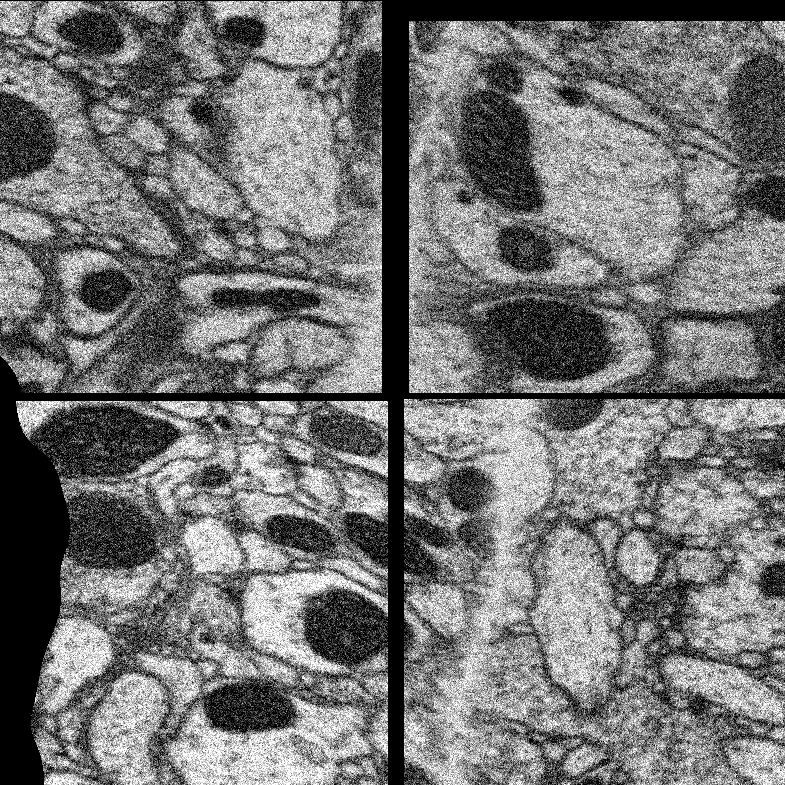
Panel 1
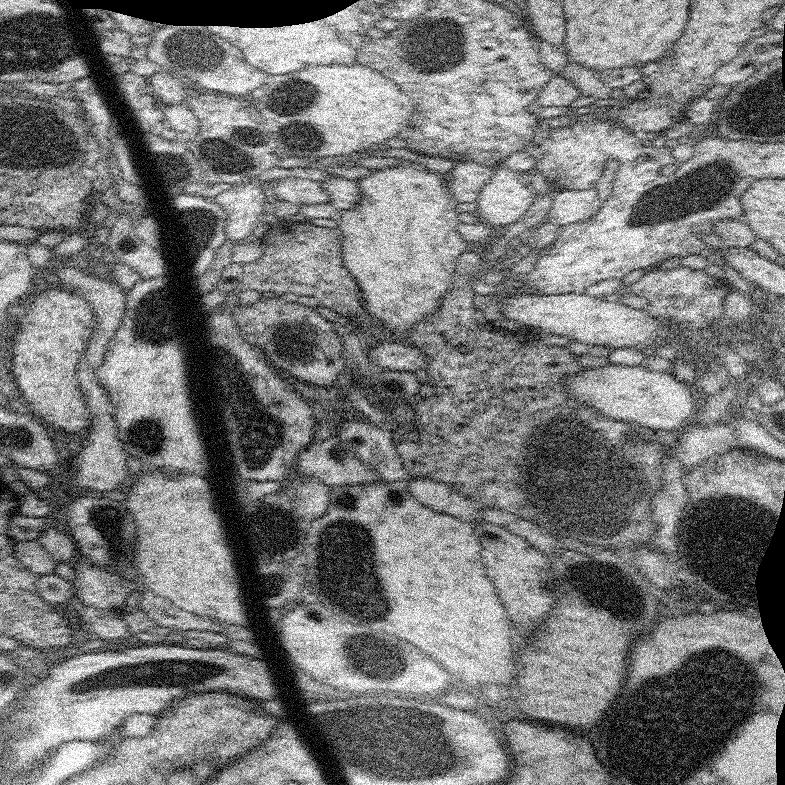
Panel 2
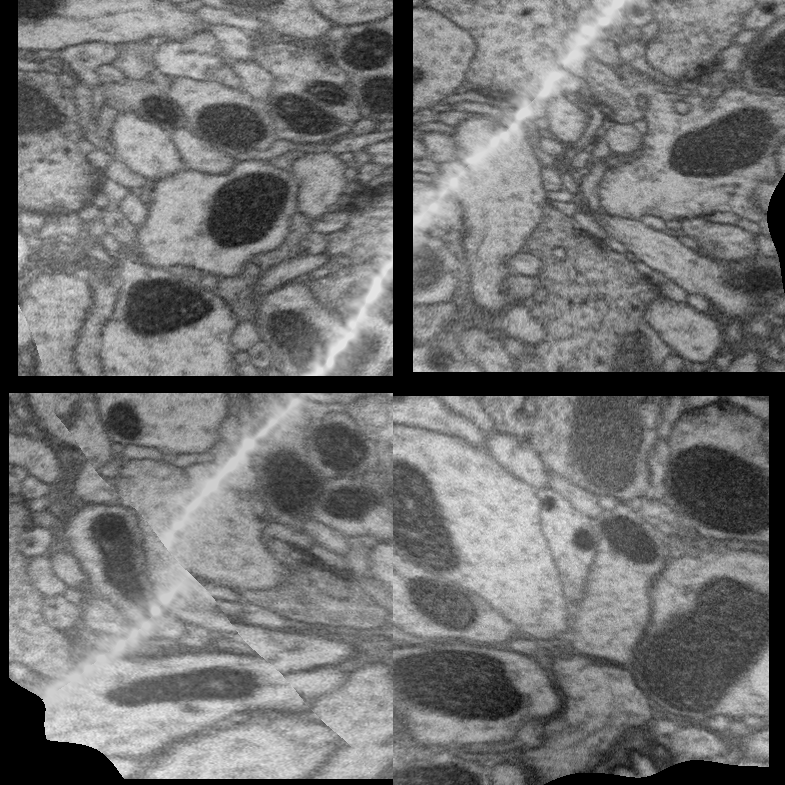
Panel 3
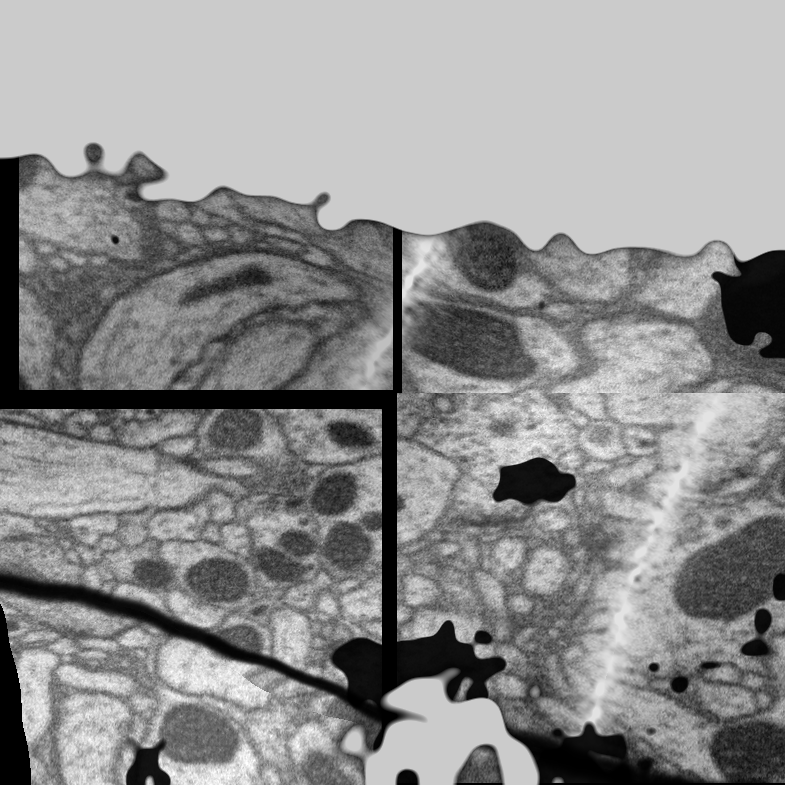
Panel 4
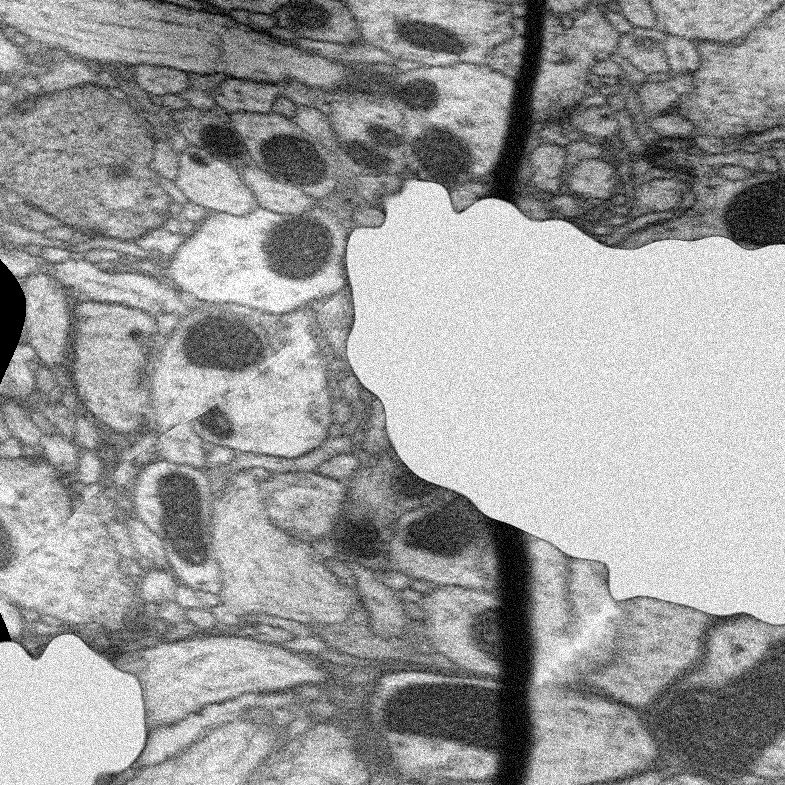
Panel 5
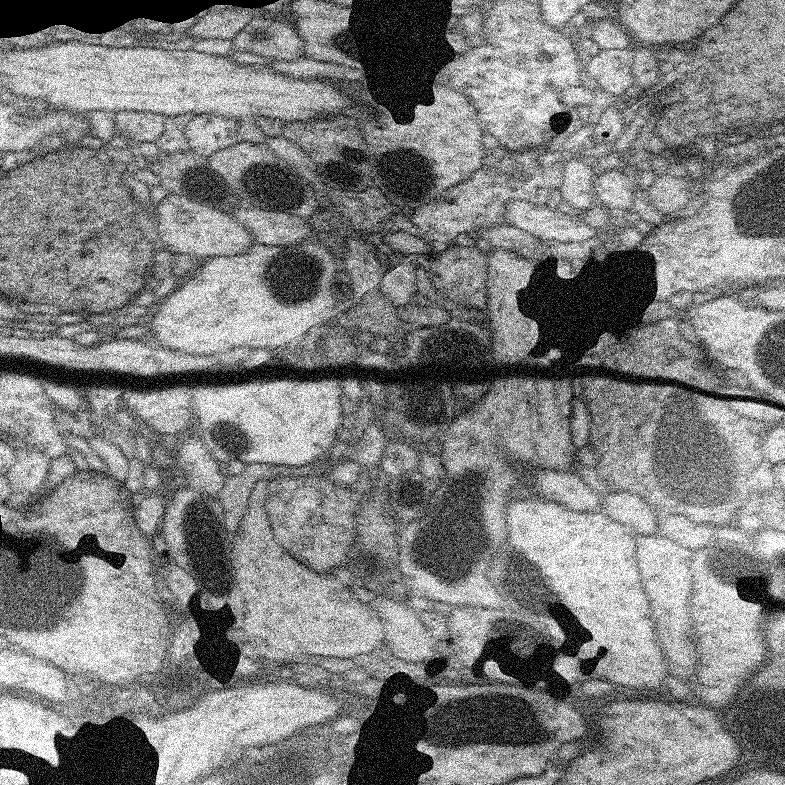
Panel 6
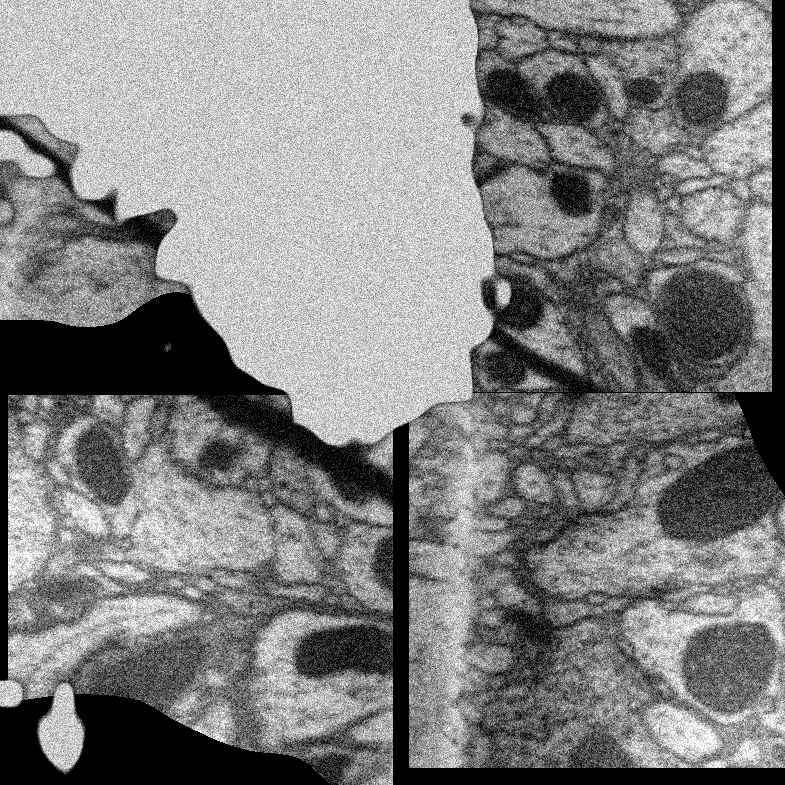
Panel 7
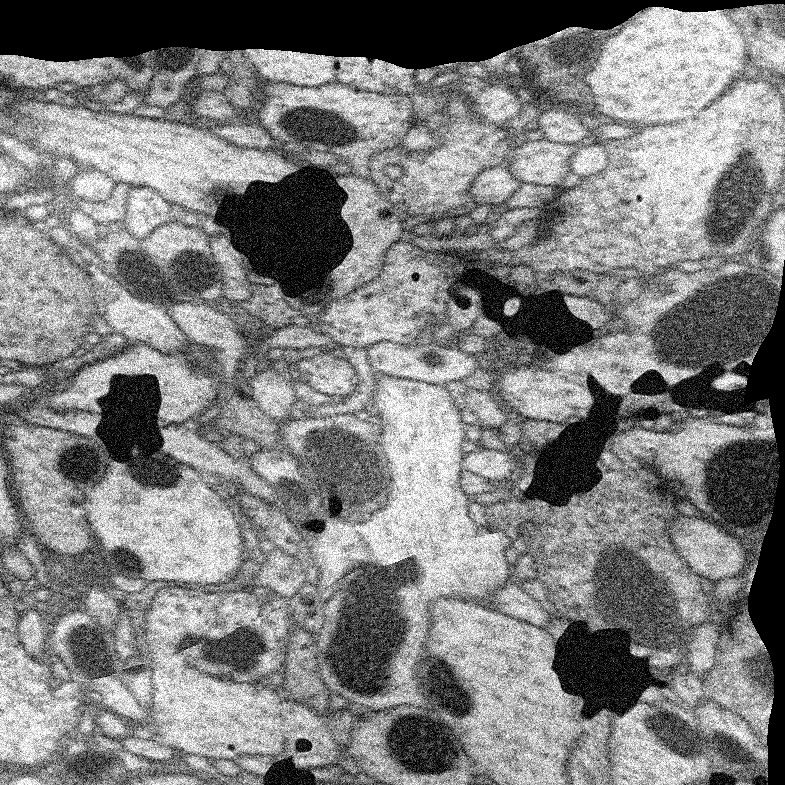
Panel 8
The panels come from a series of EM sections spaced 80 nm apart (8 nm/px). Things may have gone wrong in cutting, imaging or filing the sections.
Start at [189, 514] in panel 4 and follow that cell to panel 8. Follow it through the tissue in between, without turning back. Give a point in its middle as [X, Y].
[144, 212]

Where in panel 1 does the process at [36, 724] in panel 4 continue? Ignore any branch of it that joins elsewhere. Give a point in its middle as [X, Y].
[82, 652]

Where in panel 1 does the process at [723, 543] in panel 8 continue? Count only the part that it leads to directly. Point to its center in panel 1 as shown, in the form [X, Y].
[782, 773]

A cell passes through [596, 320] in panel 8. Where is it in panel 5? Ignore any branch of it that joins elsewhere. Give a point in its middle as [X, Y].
[663, 195]

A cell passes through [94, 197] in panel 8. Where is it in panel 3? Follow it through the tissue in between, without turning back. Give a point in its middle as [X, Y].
[83, 60]

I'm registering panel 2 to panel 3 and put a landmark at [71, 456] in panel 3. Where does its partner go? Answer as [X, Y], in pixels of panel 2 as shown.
[71, 446]

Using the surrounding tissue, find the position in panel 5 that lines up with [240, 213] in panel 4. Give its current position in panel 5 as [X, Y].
[226, 590]

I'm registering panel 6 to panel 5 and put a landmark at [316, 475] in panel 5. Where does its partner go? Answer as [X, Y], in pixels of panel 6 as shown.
[317, 483]

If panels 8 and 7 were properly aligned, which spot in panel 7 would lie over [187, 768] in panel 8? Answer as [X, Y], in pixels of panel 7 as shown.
[169, 595]

